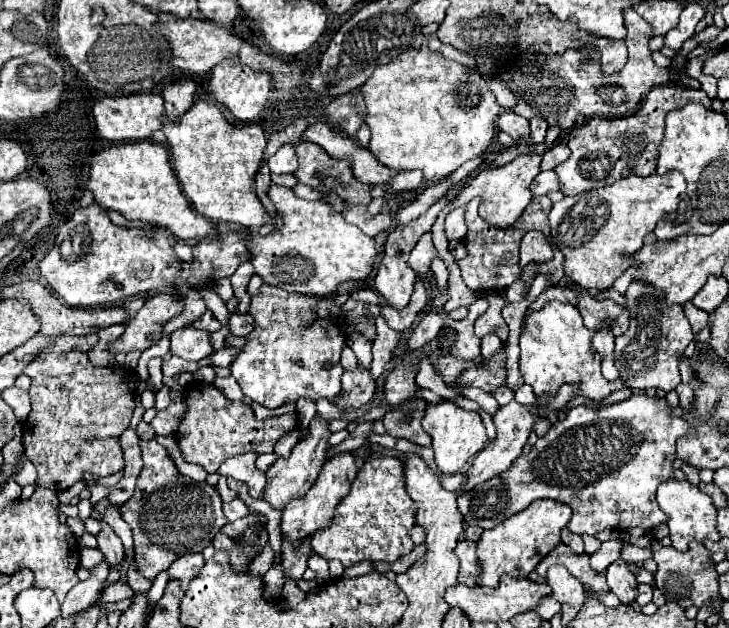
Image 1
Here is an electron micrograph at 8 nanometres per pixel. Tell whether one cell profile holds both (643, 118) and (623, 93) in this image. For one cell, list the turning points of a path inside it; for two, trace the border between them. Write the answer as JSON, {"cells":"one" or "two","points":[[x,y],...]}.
{"cells":"two","points":[[588,118],[595,116],[623,117],[634,114],[635,110],[639,108],[641,102],[645,99],[645,96],[654,87],[667,85],[671,82]]}

